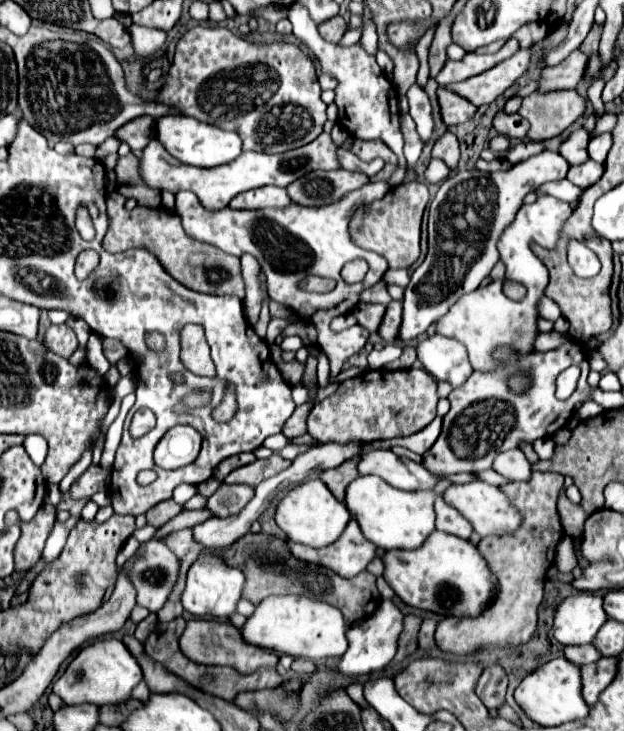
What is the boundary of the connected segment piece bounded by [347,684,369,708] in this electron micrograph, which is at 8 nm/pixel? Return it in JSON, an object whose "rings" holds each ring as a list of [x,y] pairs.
{"rings":[[[351,684],[351,686],[347,688],[347,694],[349,694],[361,708],[363,708],[363,706],[365,706],[365,708],[369,706],[369,702],[367,702],[365,696],[363,696],[363,686],[361,686],[361,684]]]}

